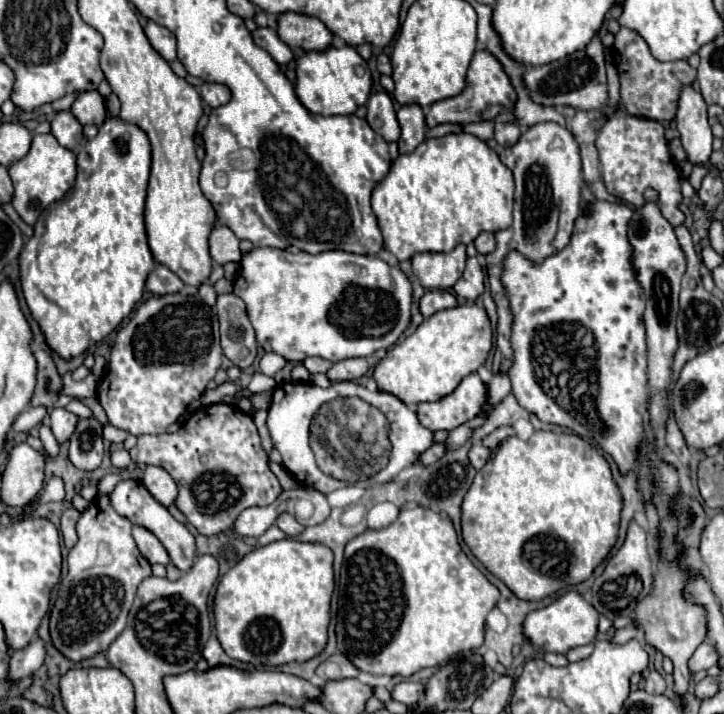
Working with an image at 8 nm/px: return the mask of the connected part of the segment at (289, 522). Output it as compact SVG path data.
M280 513L278 519L276 519L276 525L278 525L288 537L296 537L296 535L302 533L302 529L304 529L304 527L296 521L296 517L290 515L290 513Z

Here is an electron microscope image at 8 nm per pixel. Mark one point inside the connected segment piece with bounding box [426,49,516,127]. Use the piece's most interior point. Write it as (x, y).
(488, 92)

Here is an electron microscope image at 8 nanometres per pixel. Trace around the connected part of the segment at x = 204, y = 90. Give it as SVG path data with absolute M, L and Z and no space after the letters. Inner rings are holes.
M204 83L200 87L200 97L204 99L206 105L210 107L220 107L230 101L230 89L220 83Z

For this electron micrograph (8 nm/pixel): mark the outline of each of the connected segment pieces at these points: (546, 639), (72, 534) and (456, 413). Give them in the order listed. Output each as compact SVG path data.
M568 591L562 597L554 599L550 605L532 611L530 615L526 615L526 619L522 623L524 639L528 639L532 647L542 649L544 653L566 655L570 649L574 649L578 645L592 643L596 633L598 633L598 613L576 591Z
M70 507L70 509L66 509L66 511L62 513L62 525L60 525L60 531L62 531L62 537L64 537L66 549L72 549L72 547L76 545L76 541L78 541L76 529L74 529L78 517L80 517L80 513L78 513L74 507Z
M476 373L462 379L462 383L440 401L418 403L416 415L430 431L450 431L474 419L486 399L486 387Z

